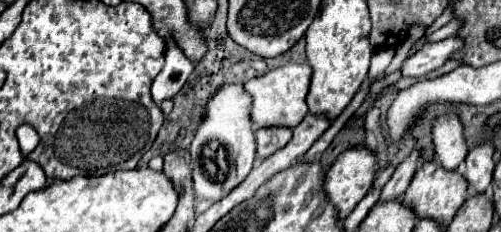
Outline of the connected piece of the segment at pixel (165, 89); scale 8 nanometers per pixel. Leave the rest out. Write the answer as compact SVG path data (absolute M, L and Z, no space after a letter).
M169 35L167 37L167 53L165 53L165 67L163 71L155 77L151 95L155 103L161 103L165 99L173 99L177 91L185 85L187 77L193 73L193 63L185 57L185 53L177 47L177 41Z

